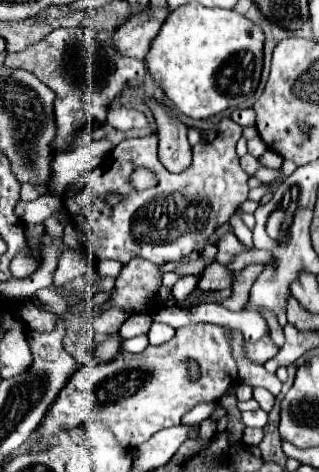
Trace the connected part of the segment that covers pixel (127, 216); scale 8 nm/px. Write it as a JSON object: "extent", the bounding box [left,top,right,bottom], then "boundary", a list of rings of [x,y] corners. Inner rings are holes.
{"extent":[76,118,248,264],"boundary":[[[222,118],[214,128],[204,130],[202,140],[192,148],[192,164],[182,174],[170,174],[158,160],[158,136],[148,134],[144,138],[122,140],[110,156],[98,166],[96,170],[86,174],[86,186],[76,194],[78,204],[84,208],[84,216],[96,224],[96,240],[100,246],[94,246],[94,254],[98,260],[118,260],[128,264],[134,256],[146,258],[150,262],[166,264],[166,262],[180,262],[182,258],[190,256],[198,244],[210,242],[212,234],[218,226],[226,224],[230,216],[238,210],[242,202],[248,198],[248,174],[240,168],[236,142],[242,136],[242,126],[238,126],[230,118]],[[136,166],[150,168],[158,176],[158,184],[150,190],[138,192],[130,186],[130,174]],[[108,194],[118,194],[120,202],[116,206],[106,204]]]}

